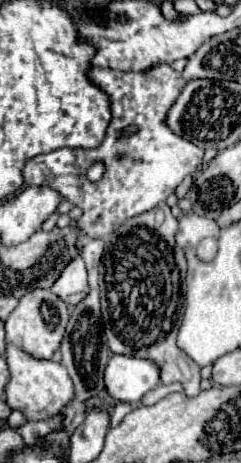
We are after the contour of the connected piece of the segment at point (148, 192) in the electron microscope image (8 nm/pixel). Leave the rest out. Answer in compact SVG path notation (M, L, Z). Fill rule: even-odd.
M156 65L140 73L120 73L114 69L92 67L88 71L88 79L110 97L112 123L102 147L94 151L62 149L32 157L24 165L22 177L26 185L56 189L62 199L80 207L82 217L76 221L76 227L92 239L102 239L114 233L126 219L146 213L166 201L182 179L198 169L204 149L182 139L166 125L168 111L184 87L182 75L170 65ZM128 125L134 125L136 131L126 133L124 129ZM92 163L104 165L104 175L98 183L92 183L86 177Z

